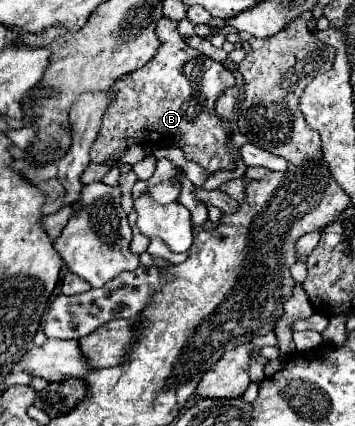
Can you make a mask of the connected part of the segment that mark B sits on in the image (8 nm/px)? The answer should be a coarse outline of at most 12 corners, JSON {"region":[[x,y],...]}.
{"region":[[162,17],[162,45],[118,85],[90,159],[136,137],[234,169],[214,113],[234,85]]}

